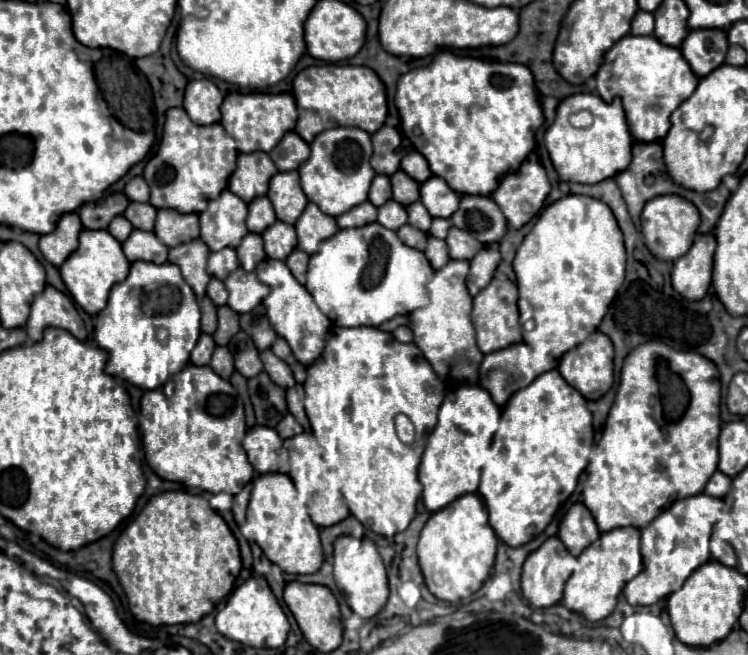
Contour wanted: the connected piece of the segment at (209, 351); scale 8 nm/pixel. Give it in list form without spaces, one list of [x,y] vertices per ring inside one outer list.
[[[201,334],[195,350],[191,352],[191,362],[195,366],[205,366],[211,362],[211,356],[213,356],[213,350],[215,350],[215,342],[209,334]]]

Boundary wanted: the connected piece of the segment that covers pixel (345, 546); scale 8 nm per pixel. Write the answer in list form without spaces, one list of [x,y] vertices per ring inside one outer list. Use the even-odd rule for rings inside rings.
[[[339,536],[335,540],[333,568],[335,568],[335,584],[343,592],[347,604],[355,614],[359,614],[361,618],[373,618],[385,606],[389,596],[387,572],[377,552],[377,546],[369,538],[357,540],[353,536]]]

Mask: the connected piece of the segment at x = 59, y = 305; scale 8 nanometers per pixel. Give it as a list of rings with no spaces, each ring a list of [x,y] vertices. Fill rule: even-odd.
[[[47,286],[31,304],[31,316],[25,324],[25,330],[33,342],[39,342],[39,338],[43,338],[43,330],[47,326],[63,328],[79,340],[87,338],[83,320],[77,312],[73,300],[53,286]]]

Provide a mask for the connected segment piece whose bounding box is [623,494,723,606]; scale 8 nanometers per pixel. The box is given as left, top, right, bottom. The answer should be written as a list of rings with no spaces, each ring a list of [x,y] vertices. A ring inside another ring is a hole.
[[[697,494],[695,498],[685,498],[683,502],[675,502],[651,522],[651,526],[643,528],[641,532],[641,558],[643,570],[627,582],[623,594],[627,596],[629,604],[649,606],[667,598],[683,582],[689,574],[707,560],[715,560],[711,556],[711,528],[723,514],[723,500],[711,498],[707,494]]]

